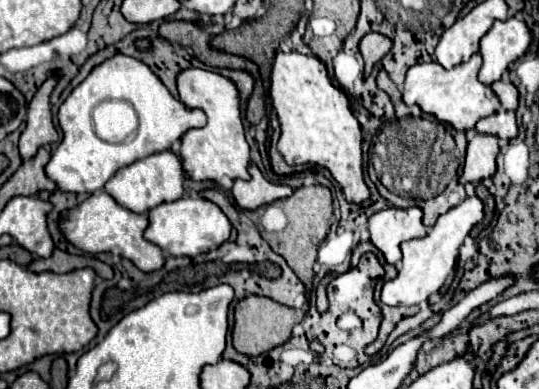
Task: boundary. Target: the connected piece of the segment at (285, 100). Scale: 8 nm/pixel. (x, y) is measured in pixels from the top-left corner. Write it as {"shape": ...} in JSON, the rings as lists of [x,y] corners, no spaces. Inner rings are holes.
{"shape":[[[277,52],[269,96],[281,124],[277,148],[285,162],[319,164],[339,182],[347,202],[365,202],[369,198],[369,188],[363,180],[361,168],[361,126],[349,108],[347,96],[331,84],[325,64],[313,54],[305,56],[299,52]]]}

